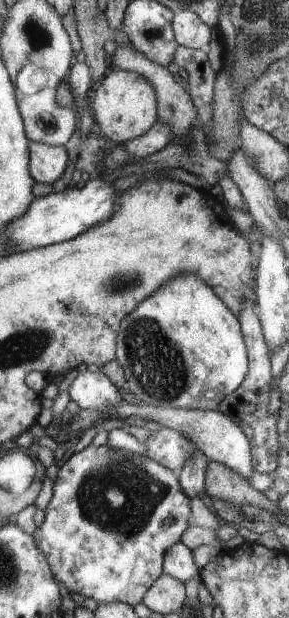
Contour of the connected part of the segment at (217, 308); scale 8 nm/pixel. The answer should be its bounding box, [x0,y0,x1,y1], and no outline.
[116,273,249,410]

